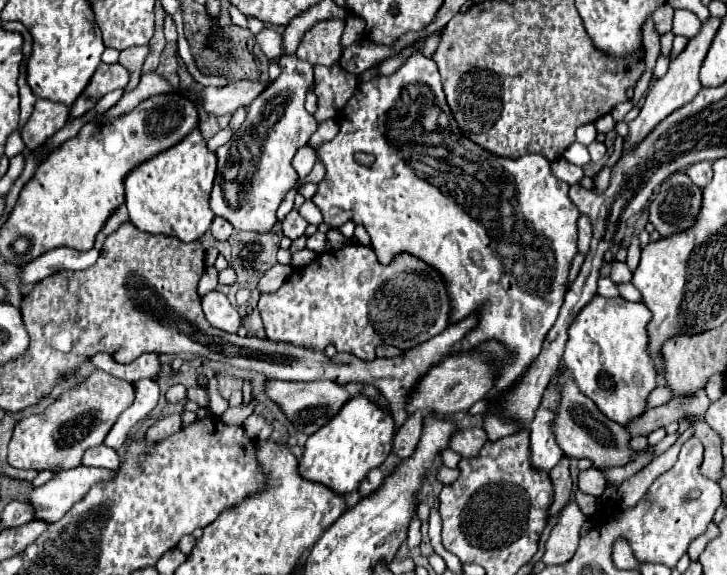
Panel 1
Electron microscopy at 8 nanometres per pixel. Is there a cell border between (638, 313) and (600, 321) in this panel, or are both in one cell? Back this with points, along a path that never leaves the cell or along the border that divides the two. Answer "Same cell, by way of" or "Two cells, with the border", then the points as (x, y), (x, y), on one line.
Same cell, by way of (619, 319)

